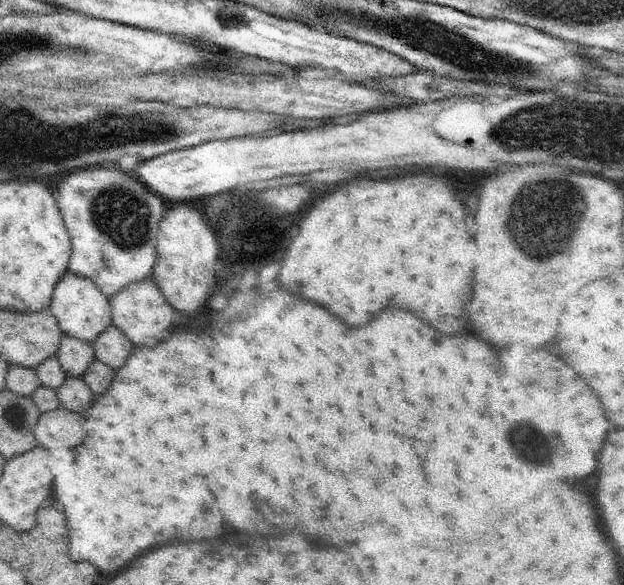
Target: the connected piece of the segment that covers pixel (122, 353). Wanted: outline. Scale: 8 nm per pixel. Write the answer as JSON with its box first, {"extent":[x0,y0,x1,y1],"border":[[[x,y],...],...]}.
{"extent":[94,324,136,372],"border":[[[113,324],[97,336],[94,346],[96,359],[101,359],[115,372],[127,363],[129,355],[136,349],[135,343]]]}

